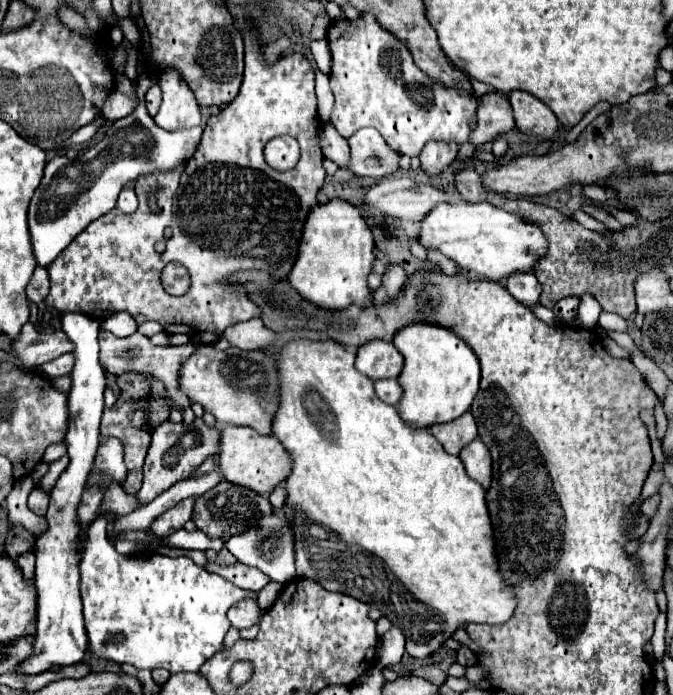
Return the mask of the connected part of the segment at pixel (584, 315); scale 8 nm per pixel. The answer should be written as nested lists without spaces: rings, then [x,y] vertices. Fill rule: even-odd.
[[[582,295],[580,309],[578,309],[578,319],[586,329],[592,329],[596,325],[600,311],[602,311],[600,303],[596,303],[596,299],[592,299],[592,295]]]

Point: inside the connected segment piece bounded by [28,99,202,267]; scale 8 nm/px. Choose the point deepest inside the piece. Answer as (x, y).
(74, 192)

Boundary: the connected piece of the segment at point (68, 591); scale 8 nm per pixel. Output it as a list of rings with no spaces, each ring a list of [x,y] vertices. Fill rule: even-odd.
[[[78,311],[62,315],[62,331],[74,343],[76,365],[72,371],[72,391],[68,395],[70,405],[70,423],[66,433],[66,445],[70,455],[70,465],[58,477],[52,493],[50,507],[46,513],[48,531],[36,539],[36,564],[34,585],[38,589],[38,633],[36,633],[36,651],[28,663],[20,663],[16,673],[20,675],[38,675],[54,665],[74,665],[80,663],[88,645],[82,603],[80,603],[80,559],[82,551],[76,551],[76,535],[84,535],[76,523],[76,505],[80,505],[80,495],[88,483],[96,449],[100,445],[100,419],[104,411],[104,369],[98,361],[98,331],[100,323]]]

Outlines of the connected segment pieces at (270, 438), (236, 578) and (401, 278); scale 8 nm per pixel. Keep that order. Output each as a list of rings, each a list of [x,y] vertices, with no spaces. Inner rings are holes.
[[[224,425],[220,447],[222,453],[218,455],[218,463],[224,479],[248,487],[258,495],[270,495],[288,477],[288,471],[292,469],[292,457],[288,457],[282,443],[274,435],[260,435],[250,427]]]
[[[208,561],[204,569],[210,571],[210,573],[216,573],[216,575],[224,577],[226,581],[234,583],[236,587],[248,589],[248,591],[260,591],[260,589],[268,583],[268,577],[266,577],[262,571],[258,571],[256,567],[242,565],[242,563],[234,563],[234,565],[218,565],[218,563]]]
[[[390,263],[390,265],[388,265],[388,273],[384,275],[380,287],[378,287],[378,289],[374,291],[374,295],[372,295],[372,297],[374,297],[374,303],[384,303],[384,301],[394,299],[394,297],[400,293],[404,281],[406,281],[404,269],[402,269],[400,265],[396,265],[396,263]]]

